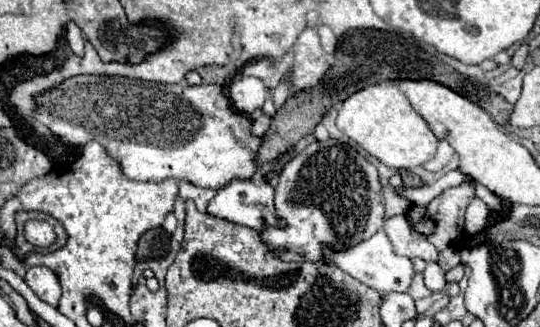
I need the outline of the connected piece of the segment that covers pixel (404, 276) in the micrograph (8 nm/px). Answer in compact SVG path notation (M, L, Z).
M377 231L371 239L361 241L359 245L345 249L345 251L331 251L325 249L325 257L327 261L331 261L333 265L337 265L339 269L343 269L345 273L349 273L351 277L359 279L361 283L365 283L367 287L377 289L379 293L391 293L391 291L407 291L411 281L413 281L413 263L409 257L397 255L389 237L385 235L385 231Z

